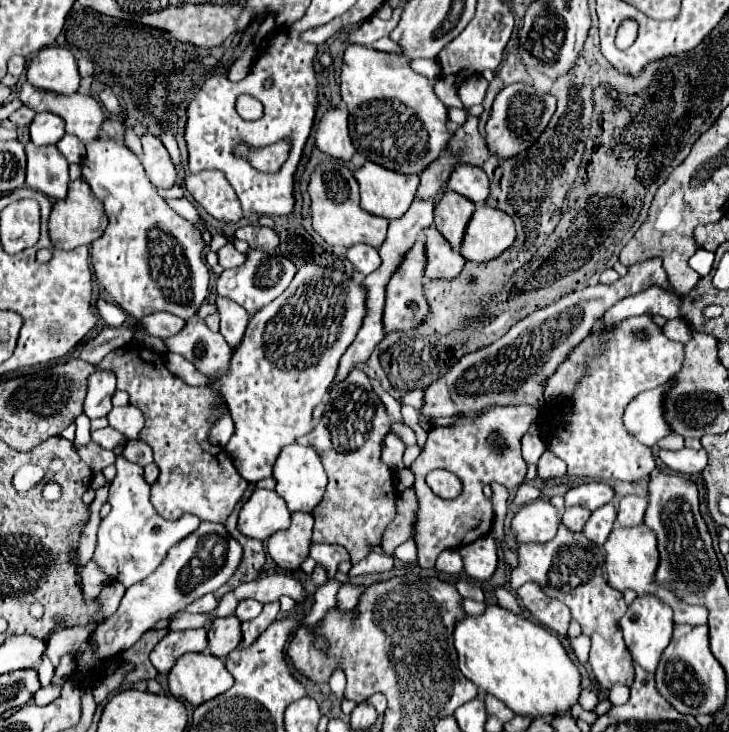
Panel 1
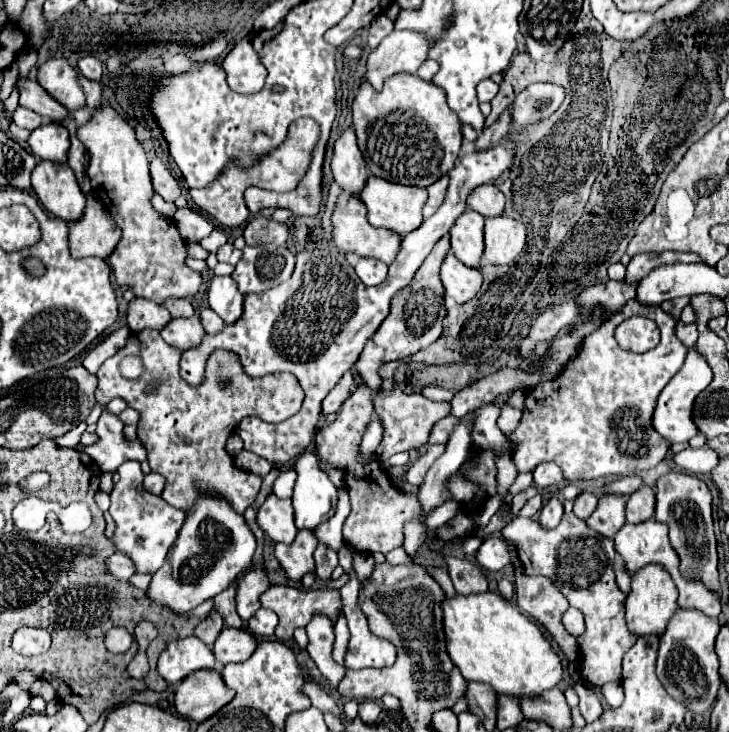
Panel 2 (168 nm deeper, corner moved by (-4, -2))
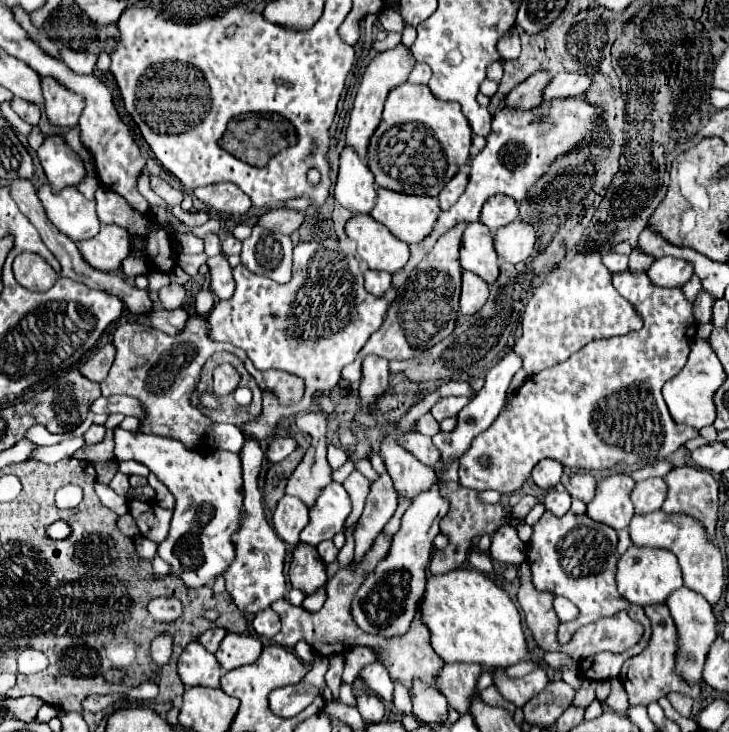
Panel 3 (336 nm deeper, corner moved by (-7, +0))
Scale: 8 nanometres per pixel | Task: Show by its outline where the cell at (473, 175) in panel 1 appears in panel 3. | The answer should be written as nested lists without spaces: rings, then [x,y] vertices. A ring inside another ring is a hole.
[[[495,194],[487,198],[481,210],[481,222],[491,228],[493,232],[513,220],[517,220],[517,202],[513,198],[507,198],[505,194]]]

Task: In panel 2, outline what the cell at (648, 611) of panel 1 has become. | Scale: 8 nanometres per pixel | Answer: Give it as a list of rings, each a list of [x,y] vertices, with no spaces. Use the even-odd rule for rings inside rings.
[[[646,564],[644,568],[638,568],[630,578],[630,592],[626,596],[628,628],[638,636],[644,636],[644,634],[660,636],[664,632],[664,628],[668,626],[668,620],[678,610],[676,598],[678,598],[676,584],[674,584],[672,576],[660,564]]]

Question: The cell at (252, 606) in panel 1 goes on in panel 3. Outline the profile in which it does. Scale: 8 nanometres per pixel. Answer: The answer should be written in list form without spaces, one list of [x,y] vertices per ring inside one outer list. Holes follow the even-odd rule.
[[[247,440],[245,446],[239,452],[241,464],[243,464],[243,490],[245,490],[245,520],[241,524],[241,530],[235,534],[235,560],[227,568],[225,582],[227,582],[227,592],[231,594],[233,602],[241,612],[255,614],[263,608],[269,608],[275,600],[285,598],[285,576],[283,576],[283,562],[285,562],[285,552],[287,546],[285,542],[275,534],[275,530],[267,524],[265,514],[263,514],[263,500],[261,492],[257,486],[257,478],[261,472],[261,462],[265,458],[259,442]]]

